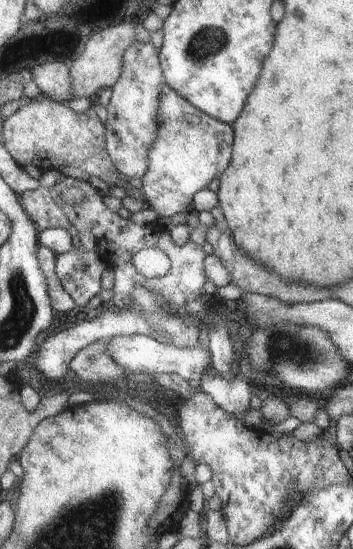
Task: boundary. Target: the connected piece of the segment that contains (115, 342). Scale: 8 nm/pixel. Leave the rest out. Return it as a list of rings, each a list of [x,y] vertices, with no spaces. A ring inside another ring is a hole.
[[[118,335],[106,341],[107,353],[116,361],[124,371],[142,374],[178,374],[186,380],[190,389],[200,390],[200,376],[211,364],[211,352],[208,347],[202,347],[199,342],[194,347],[177,347],[165,345],[148,335]]]

